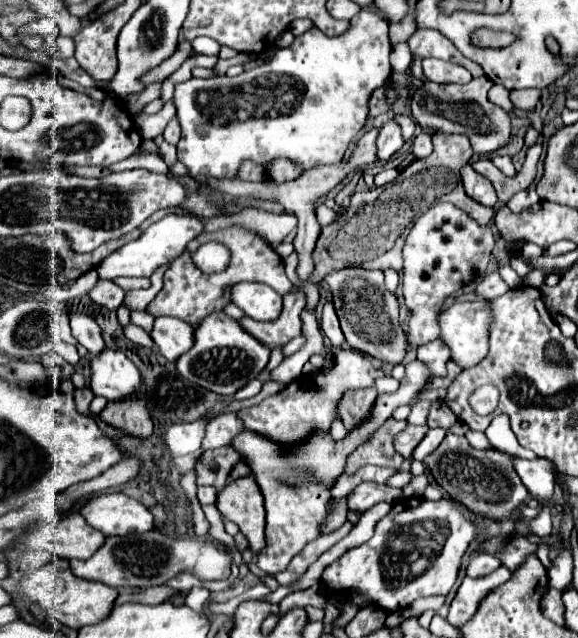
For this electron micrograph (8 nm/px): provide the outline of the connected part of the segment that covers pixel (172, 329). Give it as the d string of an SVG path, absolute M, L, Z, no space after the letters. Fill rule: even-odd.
M158 317L150 337L168 361L176 361L194 345L194 329L178 317Z

